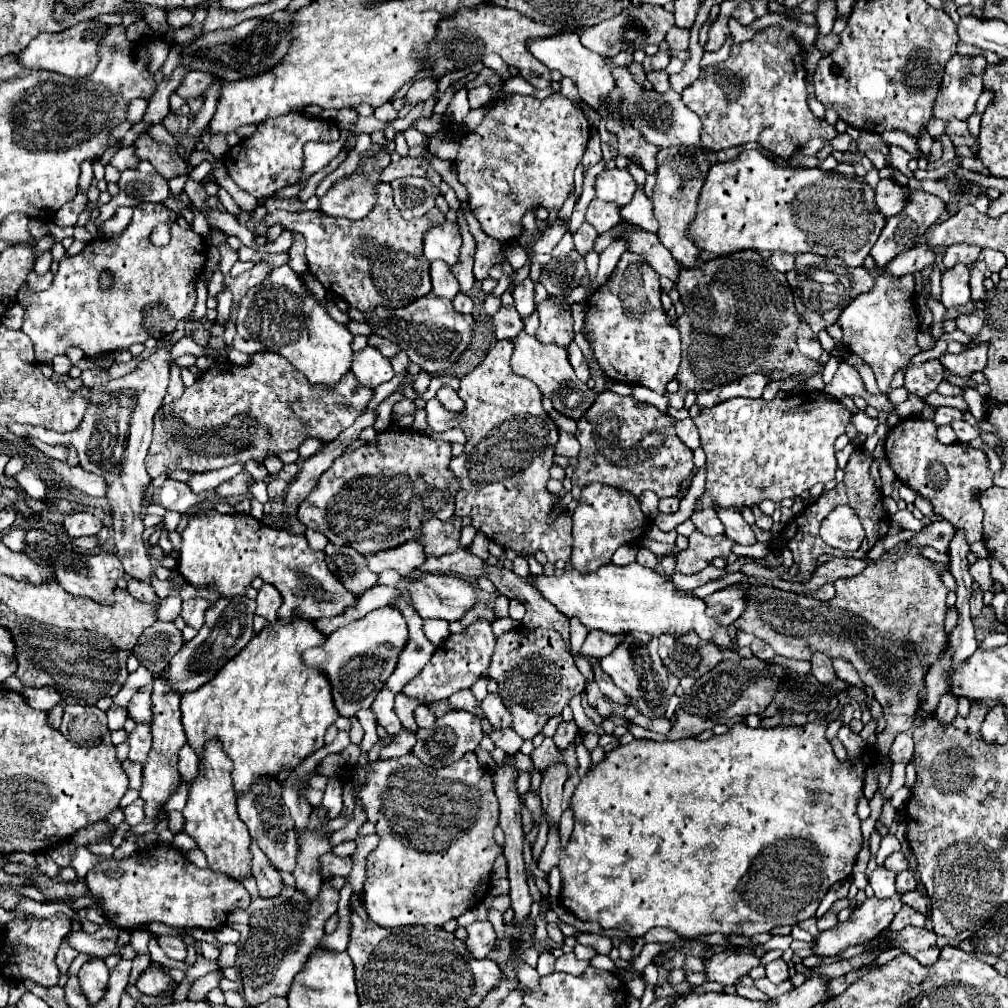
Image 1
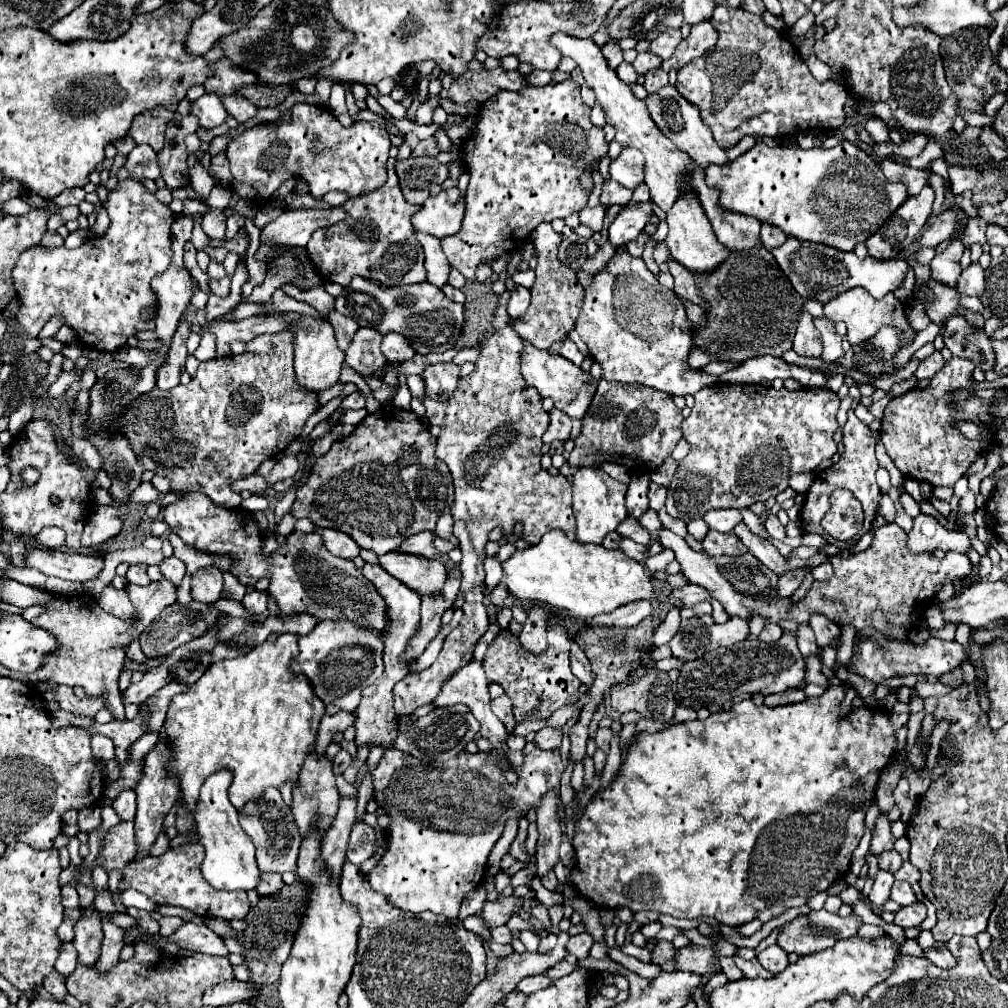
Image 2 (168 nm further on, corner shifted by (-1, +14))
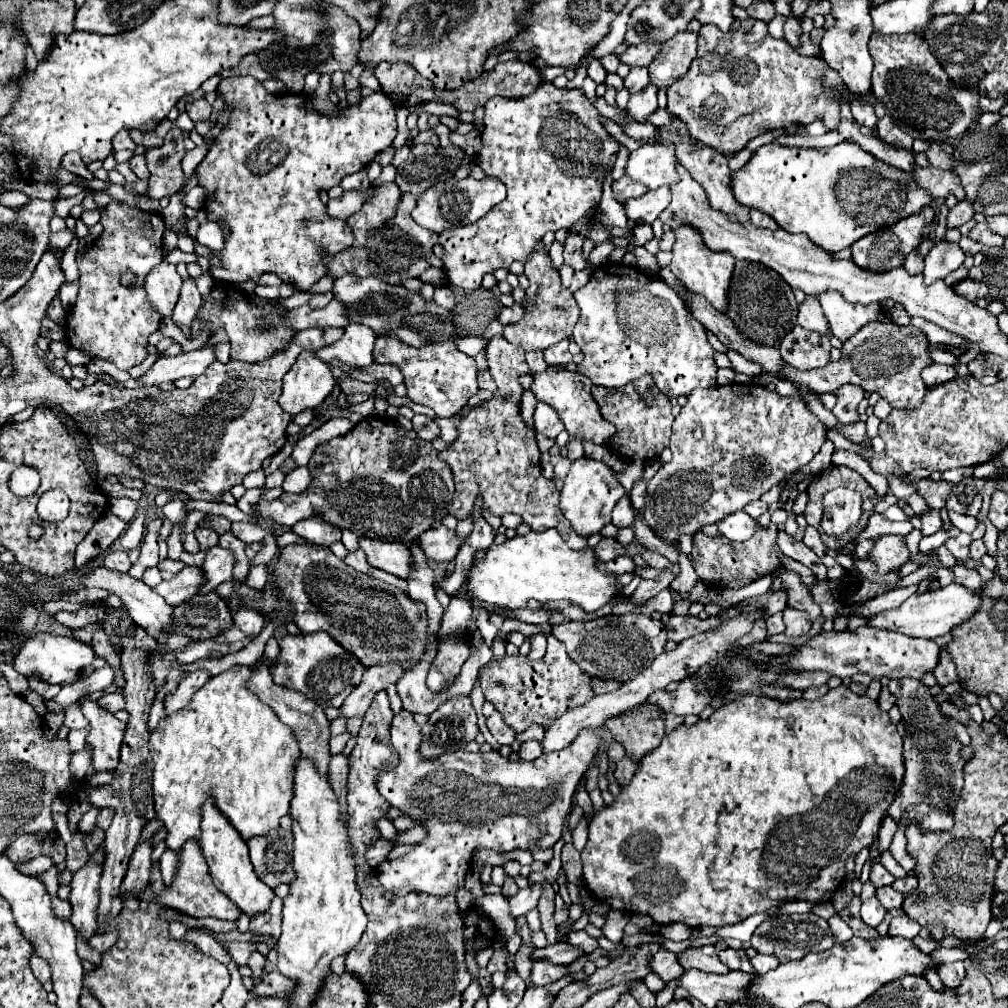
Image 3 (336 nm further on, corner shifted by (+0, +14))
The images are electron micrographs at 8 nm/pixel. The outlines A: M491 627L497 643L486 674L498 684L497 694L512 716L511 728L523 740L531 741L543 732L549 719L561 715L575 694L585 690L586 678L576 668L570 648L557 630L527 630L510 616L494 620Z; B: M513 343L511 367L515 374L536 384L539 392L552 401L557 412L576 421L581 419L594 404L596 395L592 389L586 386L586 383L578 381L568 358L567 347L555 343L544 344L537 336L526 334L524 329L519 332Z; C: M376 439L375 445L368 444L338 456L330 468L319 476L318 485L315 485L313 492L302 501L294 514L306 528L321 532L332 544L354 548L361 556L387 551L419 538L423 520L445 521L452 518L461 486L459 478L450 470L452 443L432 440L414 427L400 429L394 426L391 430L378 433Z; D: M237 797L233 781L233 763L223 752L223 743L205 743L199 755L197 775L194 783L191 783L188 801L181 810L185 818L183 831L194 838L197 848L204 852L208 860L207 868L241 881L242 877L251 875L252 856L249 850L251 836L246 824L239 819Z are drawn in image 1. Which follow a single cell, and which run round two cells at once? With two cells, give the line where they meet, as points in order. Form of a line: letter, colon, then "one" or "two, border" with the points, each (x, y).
A: two, border (521, 626), (513, 627), (497, 639)
B: one
C: one
D: one

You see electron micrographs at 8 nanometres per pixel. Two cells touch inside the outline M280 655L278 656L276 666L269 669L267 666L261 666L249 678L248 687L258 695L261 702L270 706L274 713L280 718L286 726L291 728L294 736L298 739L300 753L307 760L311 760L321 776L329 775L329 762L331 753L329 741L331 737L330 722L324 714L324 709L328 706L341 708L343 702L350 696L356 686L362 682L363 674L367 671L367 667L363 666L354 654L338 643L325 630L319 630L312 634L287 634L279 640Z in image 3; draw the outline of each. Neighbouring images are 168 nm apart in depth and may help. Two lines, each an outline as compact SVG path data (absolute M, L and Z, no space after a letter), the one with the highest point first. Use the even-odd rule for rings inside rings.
M325 630L312 634L287 634L279 640L280 655L276 666L271 668L276 684L290 690L297 690L306 698L317 702L322 709L333 706L341 708L356 686L362 682L367 667L354 654L338 643Z
M261 666L257 669L257 672L254 672L252 677L249 678L248 687L258 695L261 702L274 710L280 721L291 728L294 736L298 739L301 755L316 765L316 769L321 776L328 776L331 760L329 748L331 733L330 722L324 714L324 709L317 702L306 698L304 694L298 693L297 690L290 690L276 684L271 669L267 666Z

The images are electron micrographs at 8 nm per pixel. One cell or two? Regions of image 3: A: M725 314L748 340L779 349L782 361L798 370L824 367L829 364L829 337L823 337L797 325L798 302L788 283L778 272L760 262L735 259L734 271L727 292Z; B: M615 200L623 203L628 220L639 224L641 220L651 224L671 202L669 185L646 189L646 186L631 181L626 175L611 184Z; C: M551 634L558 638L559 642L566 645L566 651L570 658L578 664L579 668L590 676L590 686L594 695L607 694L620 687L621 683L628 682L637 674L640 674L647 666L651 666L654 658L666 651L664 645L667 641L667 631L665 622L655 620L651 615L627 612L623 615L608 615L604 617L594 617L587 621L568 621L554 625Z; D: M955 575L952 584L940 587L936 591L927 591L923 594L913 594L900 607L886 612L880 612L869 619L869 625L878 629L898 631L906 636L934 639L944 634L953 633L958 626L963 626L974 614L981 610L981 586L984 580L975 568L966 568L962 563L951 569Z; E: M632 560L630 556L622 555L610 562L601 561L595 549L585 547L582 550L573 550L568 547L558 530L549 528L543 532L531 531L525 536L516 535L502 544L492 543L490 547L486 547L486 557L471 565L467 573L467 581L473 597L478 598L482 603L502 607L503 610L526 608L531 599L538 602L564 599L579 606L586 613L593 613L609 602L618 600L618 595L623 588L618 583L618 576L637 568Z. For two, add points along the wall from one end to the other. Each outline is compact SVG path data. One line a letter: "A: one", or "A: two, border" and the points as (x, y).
A: two, border (796, 324), (781, 340), (779, 348)
B: two, border (647, 189), (641, 195), (622, 202)
C: two, border (591, 677), (610, 679), (620, 683)
D: two, border (954, 583), (957, 582), (973, 589), (980, 589)
E: two, border (600, 560), (597, 566), (601, 570), (618, 575)

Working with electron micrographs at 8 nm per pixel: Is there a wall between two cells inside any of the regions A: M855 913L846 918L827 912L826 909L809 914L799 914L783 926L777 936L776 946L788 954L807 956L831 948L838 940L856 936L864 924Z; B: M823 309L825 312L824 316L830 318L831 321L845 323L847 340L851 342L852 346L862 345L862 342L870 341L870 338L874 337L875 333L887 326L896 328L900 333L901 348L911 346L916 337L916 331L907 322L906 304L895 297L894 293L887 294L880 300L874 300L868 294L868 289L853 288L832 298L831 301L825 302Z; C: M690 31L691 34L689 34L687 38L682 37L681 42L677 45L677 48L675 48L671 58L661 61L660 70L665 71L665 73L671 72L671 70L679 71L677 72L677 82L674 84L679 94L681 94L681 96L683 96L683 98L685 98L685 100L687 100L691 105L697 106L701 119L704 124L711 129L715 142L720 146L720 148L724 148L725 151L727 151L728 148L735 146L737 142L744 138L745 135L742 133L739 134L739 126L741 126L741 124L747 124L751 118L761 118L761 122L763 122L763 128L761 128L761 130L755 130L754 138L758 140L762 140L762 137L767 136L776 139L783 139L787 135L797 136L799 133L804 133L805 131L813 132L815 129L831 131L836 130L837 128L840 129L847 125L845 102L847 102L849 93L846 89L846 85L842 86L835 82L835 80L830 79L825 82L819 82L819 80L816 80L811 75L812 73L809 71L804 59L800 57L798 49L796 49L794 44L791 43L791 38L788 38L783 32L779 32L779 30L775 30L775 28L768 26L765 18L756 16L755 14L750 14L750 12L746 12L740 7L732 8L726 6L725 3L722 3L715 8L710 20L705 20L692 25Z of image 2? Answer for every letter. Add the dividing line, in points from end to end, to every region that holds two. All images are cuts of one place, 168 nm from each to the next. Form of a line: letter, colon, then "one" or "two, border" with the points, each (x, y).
A: one
B: one
C: two, border (710, 20), (718, 34), (716, 42), (711, 48), (698, 57), (691, 59), (678, 70)

